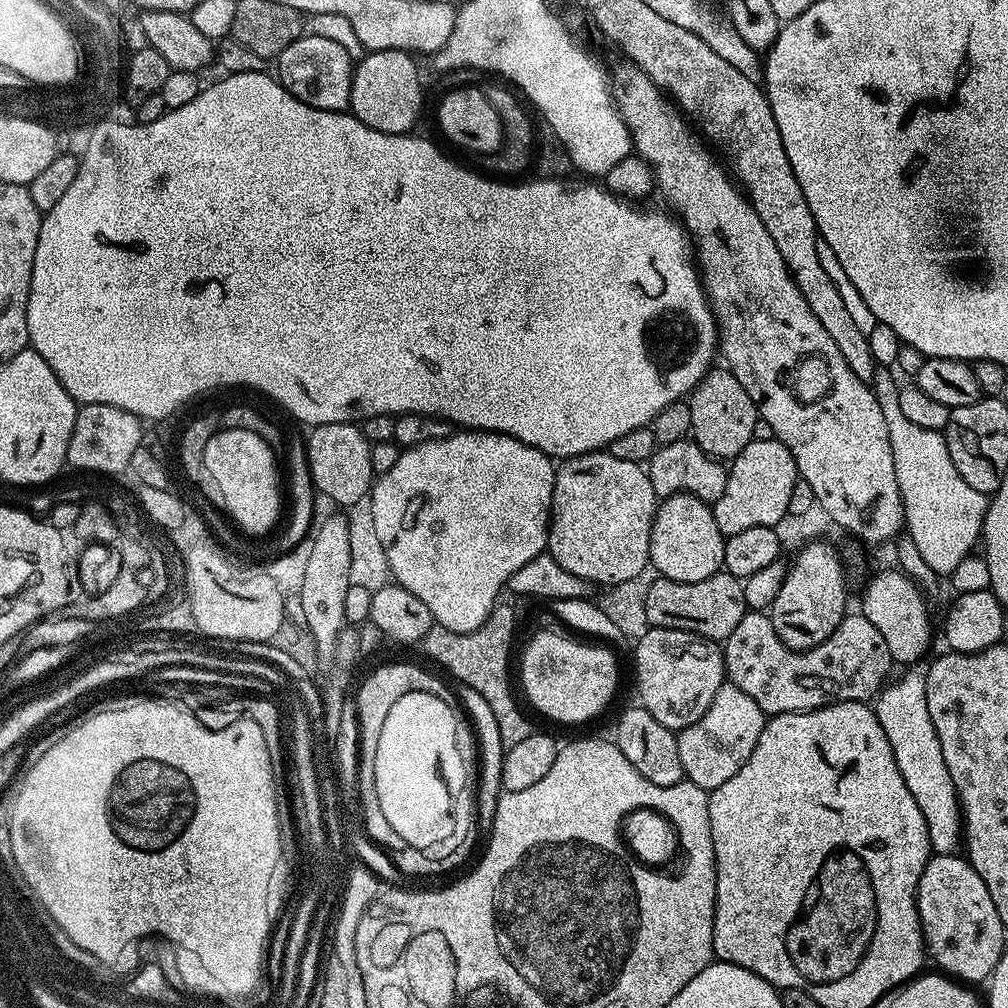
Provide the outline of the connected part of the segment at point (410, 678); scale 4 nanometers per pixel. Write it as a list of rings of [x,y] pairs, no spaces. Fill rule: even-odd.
[[[380,664],[360,684],[360,689],[354,692],[357,708],[360,709],[359,717],[364,716],[364,751],[359,757],[359,771],[354,780],[360,783],[360,796],[358,806],[366,806],[364,812],[382,812],[382,806],[378,806],[378,790],[374,782],[374,758],[378,750],[378,734],[382,734],[382,722],[386,722],[394,702],[398,698],[406,698],[411,692],[432,692],[435,696],[447,697],[448,688],[432,672],[419,668],[416,664]]]

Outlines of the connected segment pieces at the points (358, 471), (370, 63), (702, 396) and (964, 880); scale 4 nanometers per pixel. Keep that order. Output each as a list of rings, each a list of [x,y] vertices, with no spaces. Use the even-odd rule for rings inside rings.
[[[355,423],[318,424],[309,432],[306,451],[313,489],[336,504],[356,504],[363,496],[365,499],[371,493],[374,473],[370,466],[372,444],[361,429]]]
[[[395,48],[381,52],[368,52],[355,65],[352,74],[351,115],[366,126],[386,134],[399,136],[411,133],[424,104],[424,88],[420,85],[420,72],[409,53]]]
[[[716,366],[709,370],[686,401],[690,408],[691,439],[695,440],[696,445],[708,456],[714,456],[721,462],[731,461],[732,457],[737,456],[757,435],[758,413],[754,402],[750,394],[742,390],[742,382],[738,382],[738,378],[734,378],[734,374],[729,372],[727,367]]]
[[[933,855],[929,859],[926,870],[922,870],[922,878],[918,882],[916,891],[916,905],[920,915],[920,929],[924,935],[924,946],[931,963],[933,960],[940,967],[937,969],[941,973],[960,982],[987,981],[1006,951],[1004,944],[1006,925],[1002,922],[1002,918],[998,918],[994,898],[990,898],[990,890],[986,890],[986,882],[978,878],[978,870],[974,870],[974,866],[970,866],[963,855]]]

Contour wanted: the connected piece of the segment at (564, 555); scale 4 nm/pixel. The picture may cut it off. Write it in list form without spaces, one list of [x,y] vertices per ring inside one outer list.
[[[606,450],[572,456],[556,469],[547,555],[553,556],[558,566],[570,570],[570,574],[589,580],[594,586],[627,582],[649,567],[650,534],[657,507],[656,491],[650,486],[650,478],[641,465],[614,458]]]

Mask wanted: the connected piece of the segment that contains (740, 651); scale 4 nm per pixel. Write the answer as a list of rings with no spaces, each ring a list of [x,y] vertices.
[[[760,610],[748,611],[742,622],[738,622],[734,634],[730,634],[730,638],[722,644],[727,679],[734,686],[738,686],[738,690],[750,694],[750,698],[758,702],[765,717],[818,710],[825,708],[827,704],[835,704],[838,700],[871,701],[880,689],[885,687],[889,679],[888,671],[894,668],[894,661],[890,650],[886,650],[882,633],[863,614],[852,615],[845,615],[844,620],[834,630],[834,634],[826,638],[826,642],[807,648],[805,652],[796,652],[790,646],[786,646],[782,638],[778,638],[772,625],[771,615]]]

